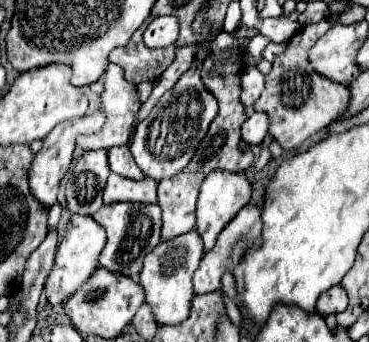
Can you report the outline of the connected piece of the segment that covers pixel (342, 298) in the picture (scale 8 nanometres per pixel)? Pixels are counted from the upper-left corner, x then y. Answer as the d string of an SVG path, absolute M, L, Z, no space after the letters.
M333 286L331 290L323 292L317 300L317 312L319 316L329 316L329 314L339 314L347 308L347 294L341 286Z

